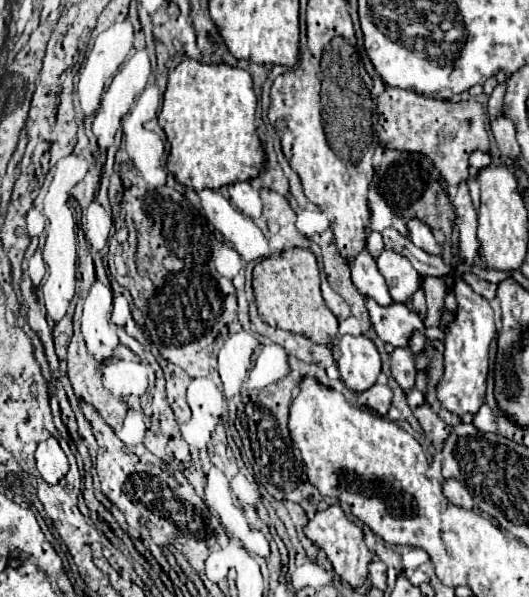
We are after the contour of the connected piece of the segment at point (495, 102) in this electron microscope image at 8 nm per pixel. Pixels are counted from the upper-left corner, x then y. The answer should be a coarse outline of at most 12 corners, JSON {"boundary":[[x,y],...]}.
{"boundary":[[497,85],[489,95],[489,121],[501,115],[505,85]]}

